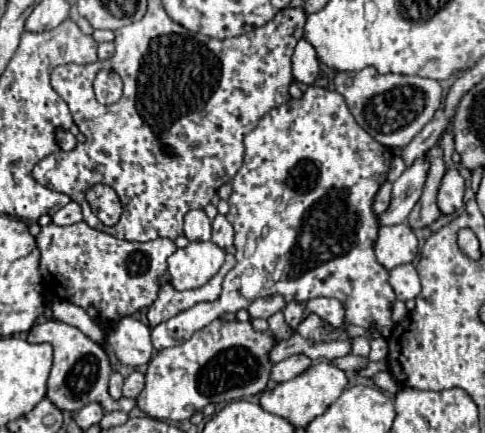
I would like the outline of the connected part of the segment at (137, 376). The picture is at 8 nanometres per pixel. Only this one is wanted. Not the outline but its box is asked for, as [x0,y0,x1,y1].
[122,370,144,398]

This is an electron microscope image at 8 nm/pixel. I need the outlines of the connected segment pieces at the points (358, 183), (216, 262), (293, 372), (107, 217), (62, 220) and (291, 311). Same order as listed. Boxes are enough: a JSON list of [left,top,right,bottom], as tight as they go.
[[152,86,396,350],[168,242,224,290],[270,354,312,382],[86,184,122,226],[52,202,82,226],[286,302,306,330]]

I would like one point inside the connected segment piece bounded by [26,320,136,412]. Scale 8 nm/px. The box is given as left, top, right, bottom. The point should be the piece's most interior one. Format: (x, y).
(81, 370)

